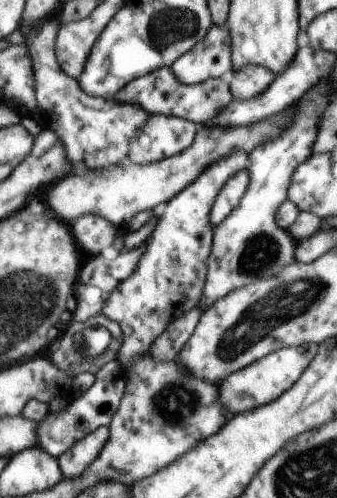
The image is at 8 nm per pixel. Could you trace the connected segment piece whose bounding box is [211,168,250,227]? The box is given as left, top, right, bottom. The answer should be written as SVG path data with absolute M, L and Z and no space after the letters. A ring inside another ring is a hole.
M247 168L224 184L223 190L220 190L211 210L211 223L214 227L218 226L232 212L233 208L236 208L249 184L250 174Z

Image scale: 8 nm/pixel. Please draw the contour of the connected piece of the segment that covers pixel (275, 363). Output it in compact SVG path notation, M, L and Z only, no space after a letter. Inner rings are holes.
M301 344L293 347L286 347L271 352L254 361L246 368L231 374L219 384L220 402L226 410L232 410L232 414L240 414L244 410L252 410L258 408L266 402L276 400L284 390L288 390L300 376L307 366L312 362L314 356L318 352L317 344Z

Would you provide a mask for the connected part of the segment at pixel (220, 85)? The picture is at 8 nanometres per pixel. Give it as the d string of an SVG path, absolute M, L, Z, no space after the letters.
M168 67L135 78L130 84L124 86L124 89L120 89L118 93L114 94L113 98L116 99L116 102L122 102L122 104L138 104L149 115L178 116L178 118L186 118L186 120L202 126L209 125L212 118L218 118L218 114L232 102L233 96L229 85L220 77L187 85L178 82L178 78L172 74L172 70Z

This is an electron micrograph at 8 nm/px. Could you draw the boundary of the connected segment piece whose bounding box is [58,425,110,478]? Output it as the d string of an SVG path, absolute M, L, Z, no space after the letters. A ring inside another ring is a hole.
M109 425L97 428L82 440L75 442L58 457L60 472L65 478L76 478L86 470L102 450L109 437Z

